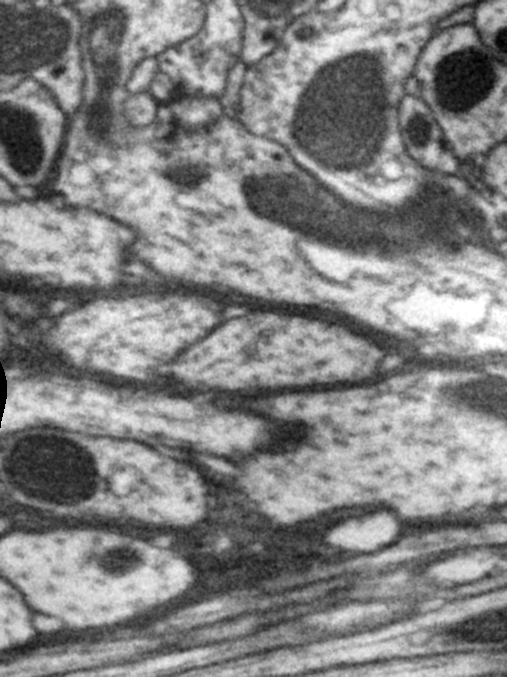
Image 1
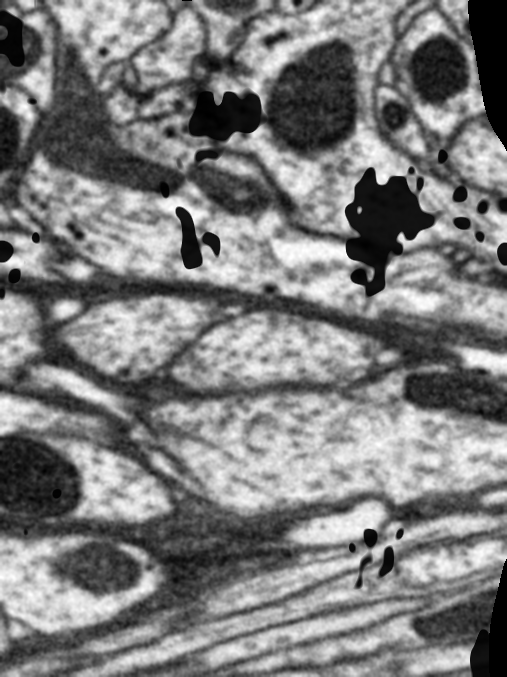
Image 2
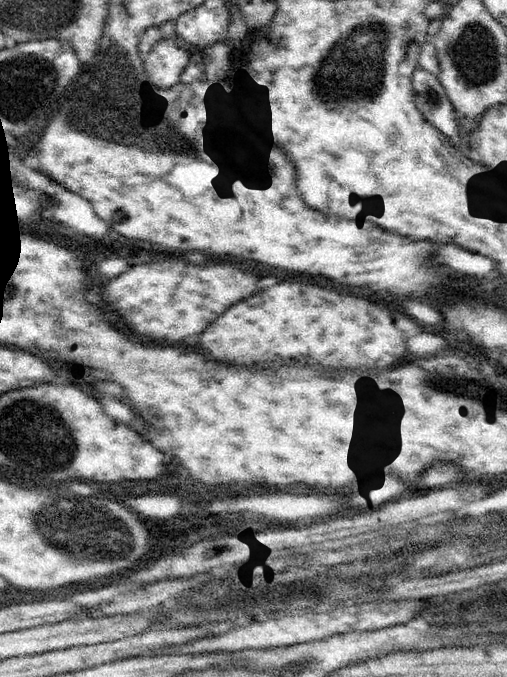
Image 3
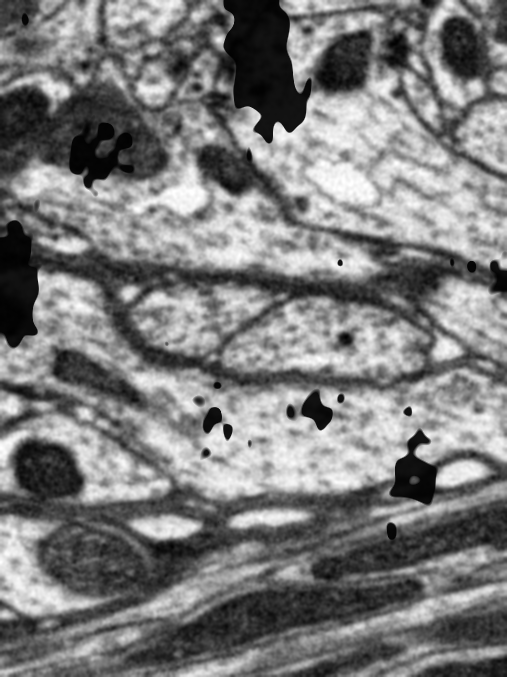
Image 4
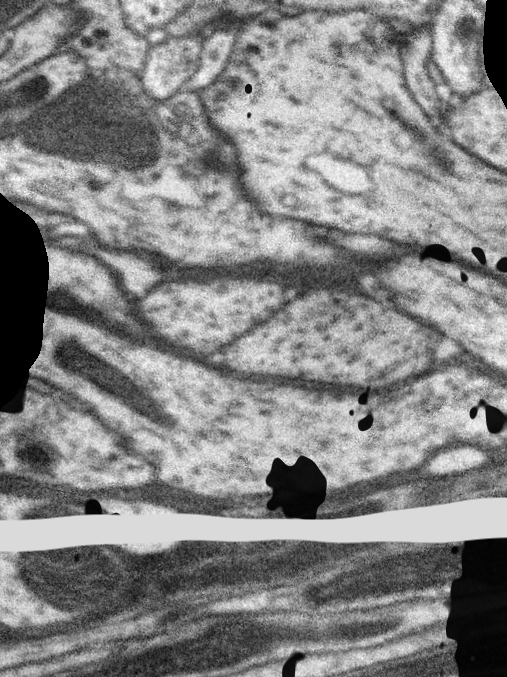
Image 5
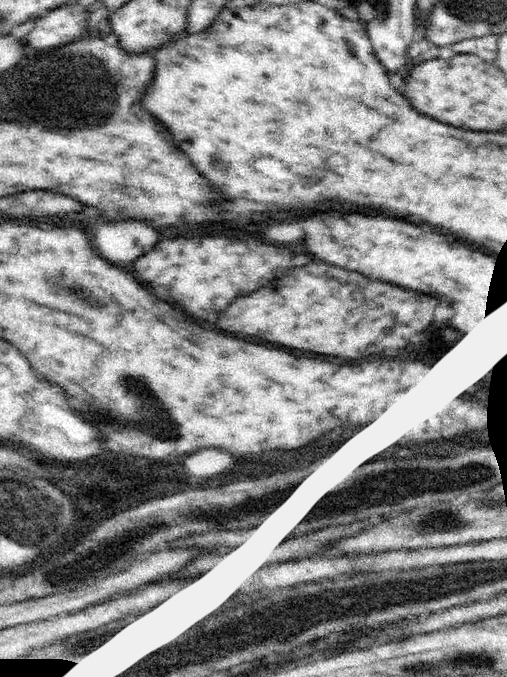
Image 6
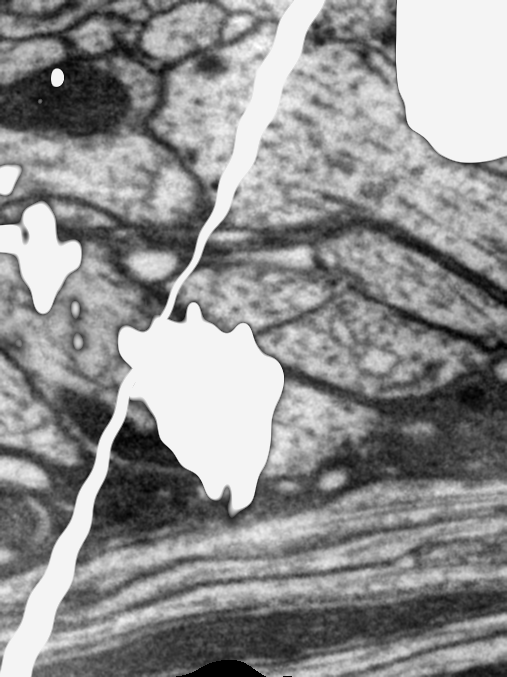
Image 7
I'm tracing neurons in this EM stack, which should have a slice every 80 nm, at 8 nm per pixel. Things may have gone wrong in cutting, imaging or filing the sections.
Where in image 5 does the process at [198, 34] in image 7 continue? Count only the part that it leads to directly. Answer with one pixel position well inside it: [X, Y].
[169, 65]

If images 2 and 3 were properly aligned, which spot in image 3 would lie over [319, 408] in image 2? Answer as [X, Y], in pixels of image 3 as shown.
[331, 389]

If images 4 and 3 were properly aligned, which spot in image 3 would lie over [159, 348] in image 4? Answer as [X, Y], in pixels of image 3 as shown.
[152, 323]

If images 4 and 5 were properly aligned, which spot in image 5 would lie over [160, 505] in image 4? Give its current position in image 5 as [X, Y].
[150, 494]

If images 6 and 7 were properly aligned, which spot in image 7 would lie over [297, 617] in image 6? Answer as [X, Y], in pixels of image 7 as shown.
[295, 635]

